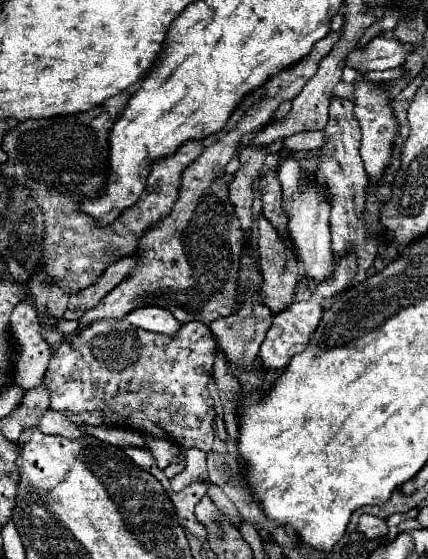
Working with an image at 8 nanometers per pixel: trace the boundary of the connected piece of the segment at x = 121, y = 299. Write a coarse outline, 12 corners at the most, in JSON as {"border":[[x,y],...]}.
{"border":[[339,33],[273,75],[266,95],[183,171],[135,269],[83,313],[141,305],[181,323],[235,311],[245,235],[225,165],[317,73]]}

